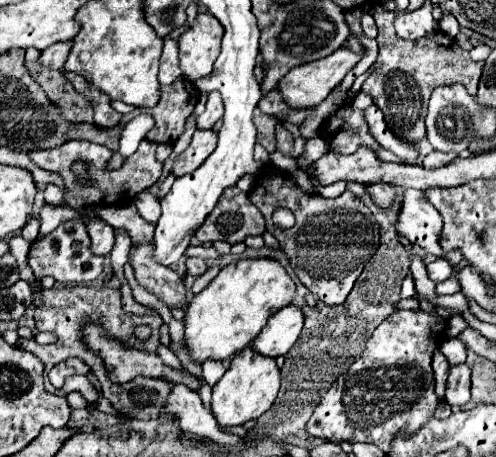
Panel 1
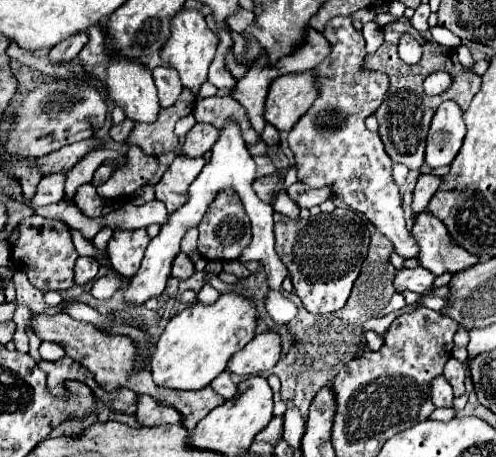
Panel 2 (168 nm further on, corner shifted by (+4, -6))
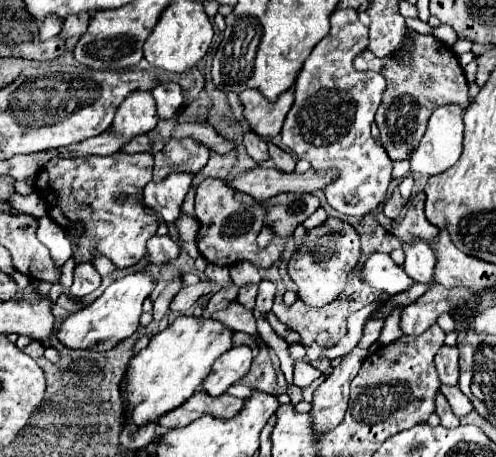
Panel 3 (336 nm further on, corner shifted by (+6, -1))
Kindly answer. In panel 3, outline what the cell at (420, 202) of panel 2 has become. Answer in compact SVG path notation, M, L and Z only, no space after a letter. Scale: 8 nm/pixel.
M424 191L416 193L416 195L408 201L408 207L406 207L404 217L402 217L398 223L394 223L392 233L394 233L398 239L402 239L402 241L412 241L412 239L416 239L416 235L418 235L418 239L430 243L430 239L436 237L436 227L430 225L430 223L426 221L426 217L424 217L424 197L426 197Z

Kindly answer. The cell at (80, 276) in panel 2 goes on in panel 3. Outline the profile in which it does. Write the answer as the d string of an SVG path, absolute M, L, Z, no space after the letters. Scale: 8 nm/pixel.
M86 261L82 265L76 265L74 283L70 287L70 293L74 297L84 297L84 295L92 293L98 285L100 285L100 275L98 275L98 271L94 269L94 265L90 261Z

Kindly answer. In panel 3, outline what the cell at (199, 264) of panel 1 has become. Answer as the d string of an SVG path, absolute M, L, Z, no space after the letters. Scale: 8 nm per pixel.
M154 235L148 241L148 251L146 251L146 259L150 259L154 265L164 265L170 263L174 259L178 259L178 245L168 237L168 235Z

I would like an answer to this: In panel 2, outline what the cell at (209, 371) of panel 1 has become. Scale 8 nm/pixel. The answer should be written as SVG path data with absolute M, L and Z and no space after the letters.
M224 370L218 378L214 378L212 380L212 384L210 384L224 400L232 400L234 396L236 396L236 384L232 382L232 378L230 378L230 374Z

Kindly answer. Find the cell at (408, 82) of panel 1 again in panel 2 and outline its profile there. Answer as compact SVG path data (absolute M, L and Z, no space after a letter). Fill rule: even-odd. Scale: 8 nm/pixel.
M402 18L400 22L394 22L394 24L388 24L382 28L384 30L384 42L382 46L364 58L364 70L378 70L378 72L384 72L390 76L390 88L388 88L388 98L384 98L382 106L380 106L380 112L376 112L376 118L380 122L380 138L386 146L386 152L388 156L394 160L394 162L400 162L404 166L408 166L410 170L418 170L422 164L424 164L424 148L426 148L426 134L428 134L428 128L430 128L430 120L436 112L436 108L446 102L446 100L454 100L462 110L466 110L472 102L472 98L476 96L476 92L480 90L480 76L470 72L470 70L464 70L460 66L460 62L456 60L456 52L452 48L444 48L440 46L438 42L428 42L422 38L422 34L418 30L414 30L410 26L410 22L406 18ZM404 32L410 32L424 48L424 56L422 60L416 64L416 66L408 66L400 60L398 56L398 38L404 34ZM436 70L446 70L452 74L454 78L454 84L440 96L426 96L424 90L422 90L422 82L428 74L436 72Z

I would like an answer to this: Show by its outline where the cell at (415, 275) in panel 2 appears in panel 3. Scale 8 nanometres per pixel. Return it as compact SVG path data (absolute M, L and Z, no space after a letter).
M374 253L370 259L366 259L362 267L362 279L376 291L388 295L402 293L402 289L410 289L410 285L414 285L414 281L406 277L406 271L396 265L388 253Z

